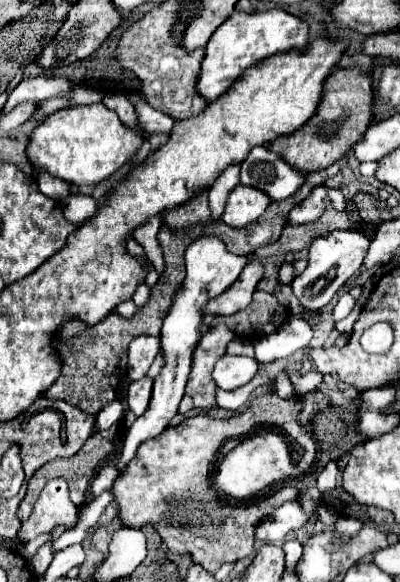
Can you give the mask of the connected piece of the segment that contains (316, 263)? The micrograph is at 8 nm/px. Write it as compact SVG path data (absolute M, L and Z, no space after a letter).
M335 229L323 237L315 237L313 243L309 245L307 269L291 283L293 295L305 309L319 311L359 271L367 249L369 249L369 239L353 229Z

